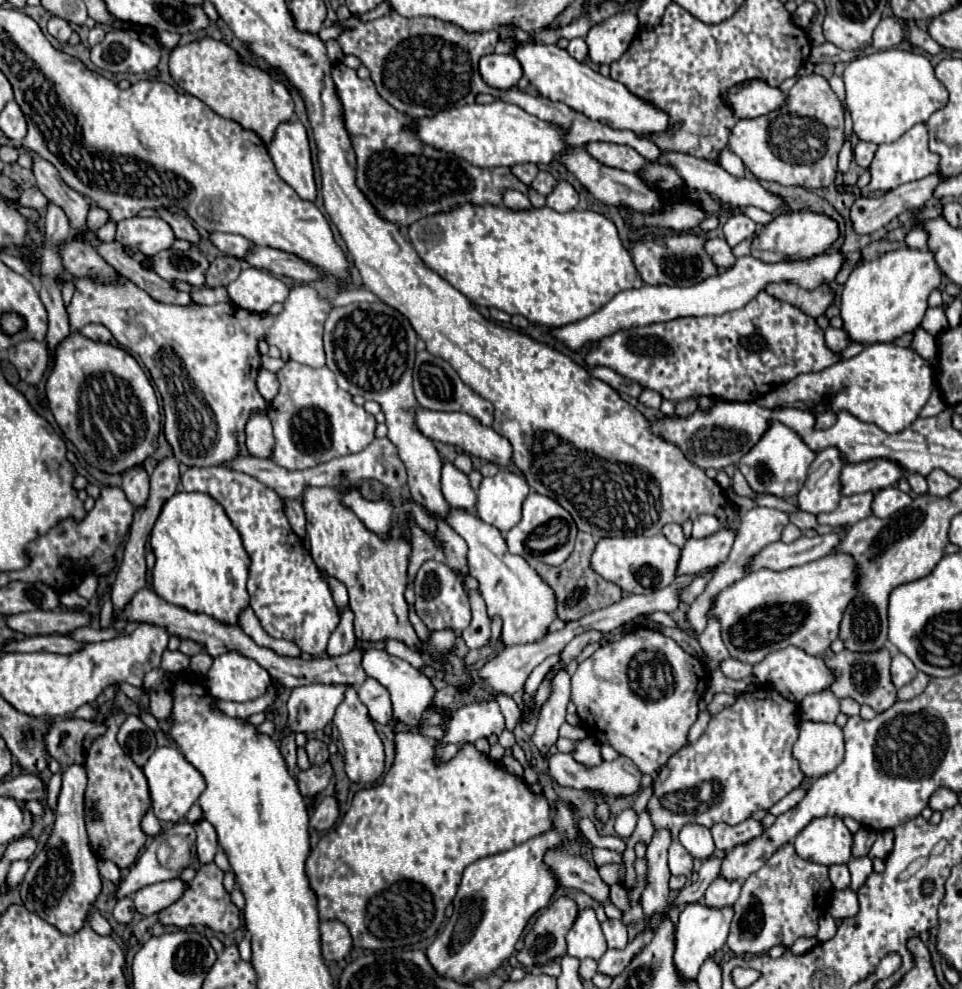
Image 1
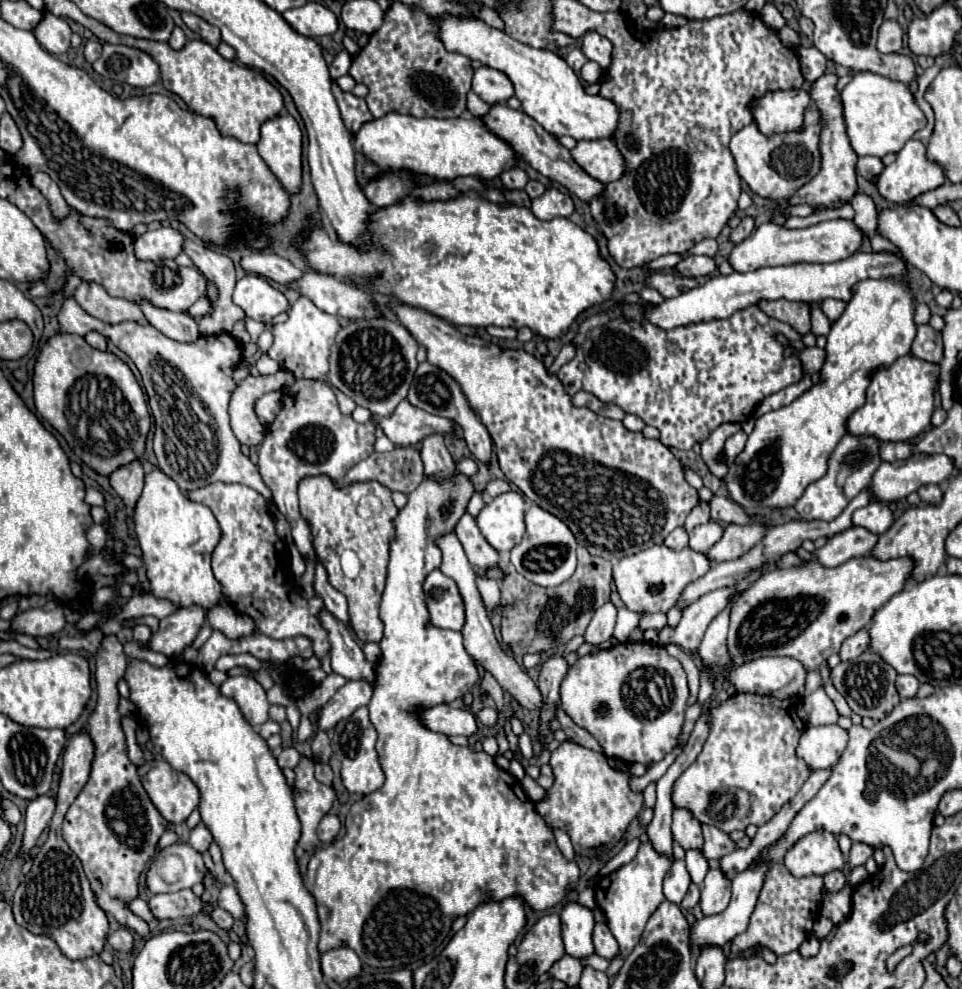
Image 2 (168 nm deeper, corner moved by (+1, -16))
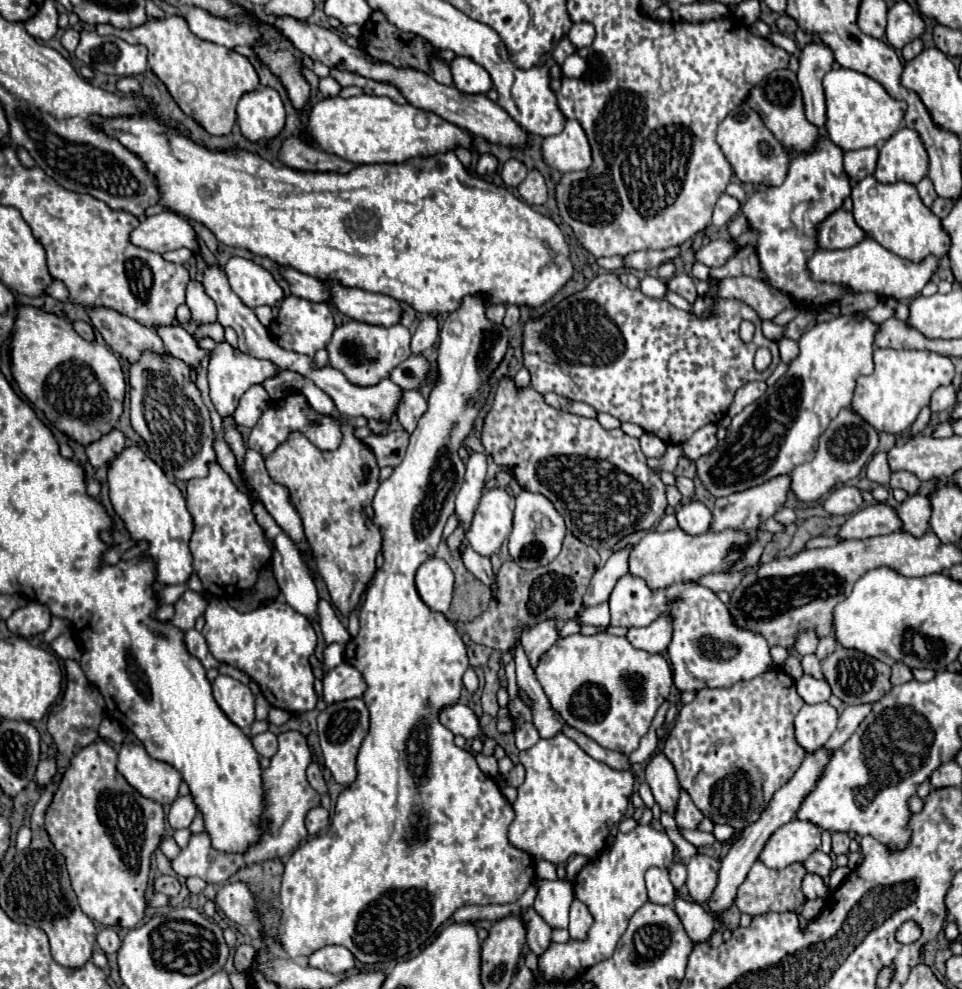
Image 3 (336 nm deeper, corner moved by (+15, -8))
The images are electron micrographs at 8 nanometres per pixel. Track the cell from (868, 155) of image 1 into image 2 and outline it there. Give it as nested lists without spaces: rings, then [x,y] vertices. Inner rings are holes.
[[[862,156],[858,158],[858,164],[856,164],[856,170],[862,178],[870,180],[872,176],[878,176],[882,170],[884,170],[884,164],[880,158],[874,158],[874,156]]]

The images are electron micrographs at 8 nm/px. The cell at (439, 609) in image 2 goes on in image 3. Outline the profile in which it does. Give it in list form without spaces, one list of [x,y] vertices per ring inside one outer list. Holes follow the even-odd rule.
[[[428,558],[416,572],[416,588],[424,604],[434,612],[446,614],[452,600],[454,574],[440,558]]]

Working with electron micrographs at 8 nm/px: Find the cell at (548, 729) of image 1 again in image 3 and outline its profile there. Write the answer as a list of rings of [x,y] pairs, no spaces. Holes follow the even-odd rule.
[[[544,620],[536,626],[524,628],[522,630],[522,644],[524,650],[528,652],[530,664],[536,666],[536,660],[558,640],[558,630],[556,630],[556,620]]]

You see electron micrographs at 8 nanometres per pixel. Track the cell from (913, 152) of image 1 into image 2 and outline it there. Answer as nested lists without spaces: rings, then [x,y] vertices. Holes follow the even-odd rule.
[[[912,138],[898,152],[896,160],[884,168],[876,186],[884,200],[888,200],[892,204],[906,204],[906,202],[914,200],[918,194],[934,190],[934,188],[942,186],[944,182],[946,182],[946,176],[944,176],[942,168],[938,168],[938,164],[930,164],[930,160],[926,160],[926,146],[920,140]]]

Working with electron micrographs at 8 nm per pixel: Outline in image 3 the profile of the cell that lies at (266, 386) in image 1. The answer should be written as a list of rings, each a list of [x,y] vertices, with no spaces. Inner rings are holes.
[[[256,384],[256,386],[250,386],[238,400],[238,406],[236,406],[236,412],[234,412],[234,418],[240,426],[248,426],[252,428],[256,424],[256,420],[262,416],[264,410],[268,410],[272,404],[268,392]]]

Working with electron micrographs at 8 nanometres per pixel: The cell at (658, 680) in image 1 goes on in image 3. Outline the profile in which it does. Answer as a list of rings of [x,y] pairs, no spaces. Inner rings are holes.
[[[604,632],[558,638],[556,644],[540,656],[534,672],[552,708],[568,726],[600,746],[624,754],[638,748],[640,738],[648,732],[656,710],[672,688],[672,670],[664,656],[640,652],[632,648],[626,638]]]

